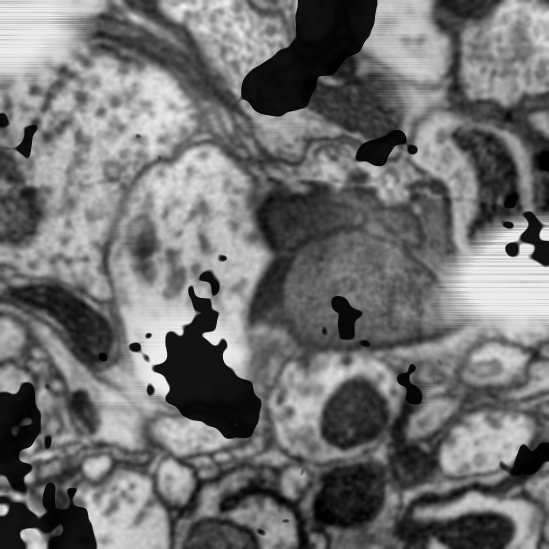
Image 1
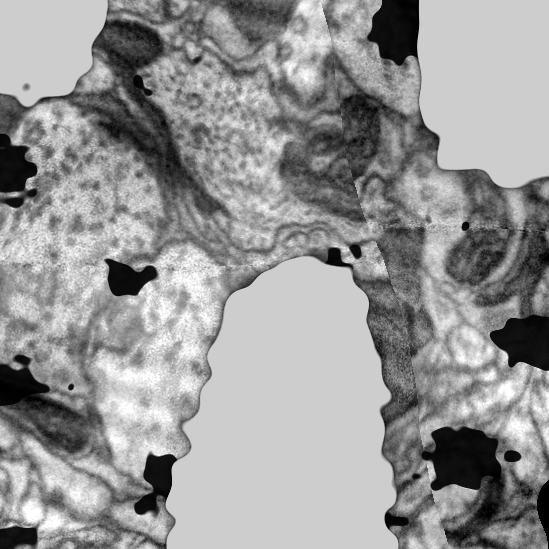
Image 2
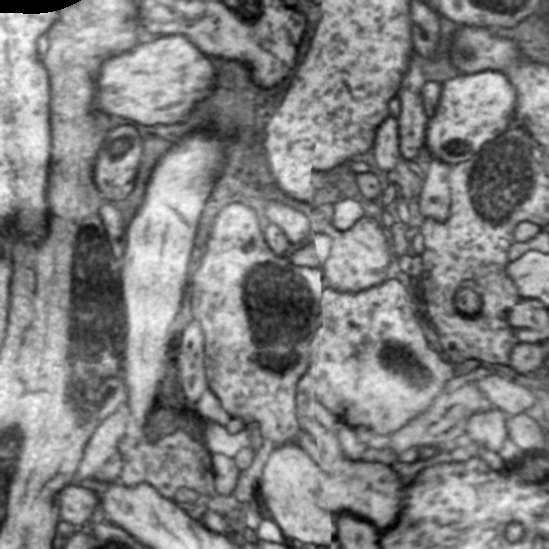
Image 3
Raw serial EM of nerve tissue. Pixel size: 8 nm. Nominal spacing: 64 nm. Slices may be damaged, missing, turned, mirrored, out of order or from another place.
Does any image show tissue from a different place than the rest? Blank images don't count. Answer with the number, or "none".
3

